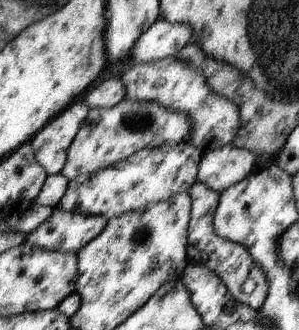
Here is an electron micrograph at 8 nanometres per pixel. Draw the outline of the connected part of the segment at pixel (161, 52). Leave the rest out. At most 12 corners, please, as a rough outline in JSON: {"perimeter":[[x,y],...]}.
{"perimeter":[[159,17],[129,59],[149,64],[174,57],[193,41],[186,24]]}

